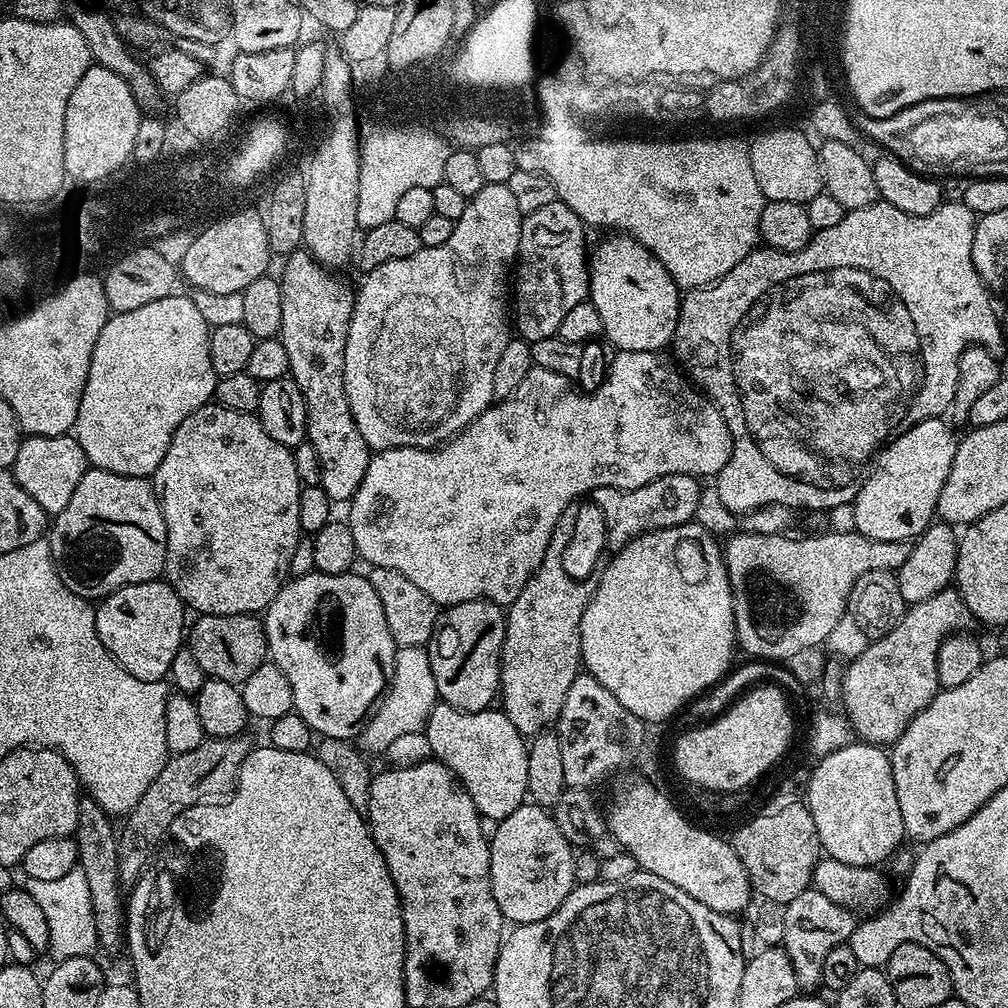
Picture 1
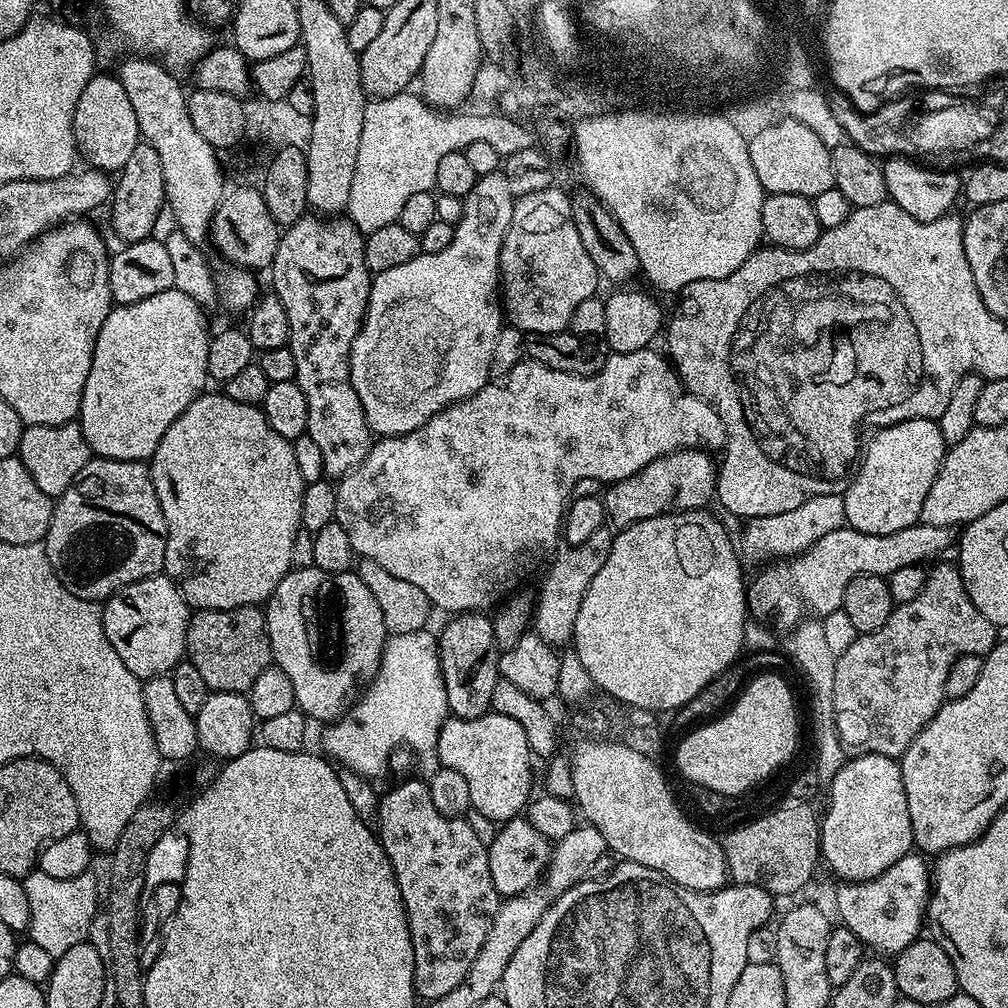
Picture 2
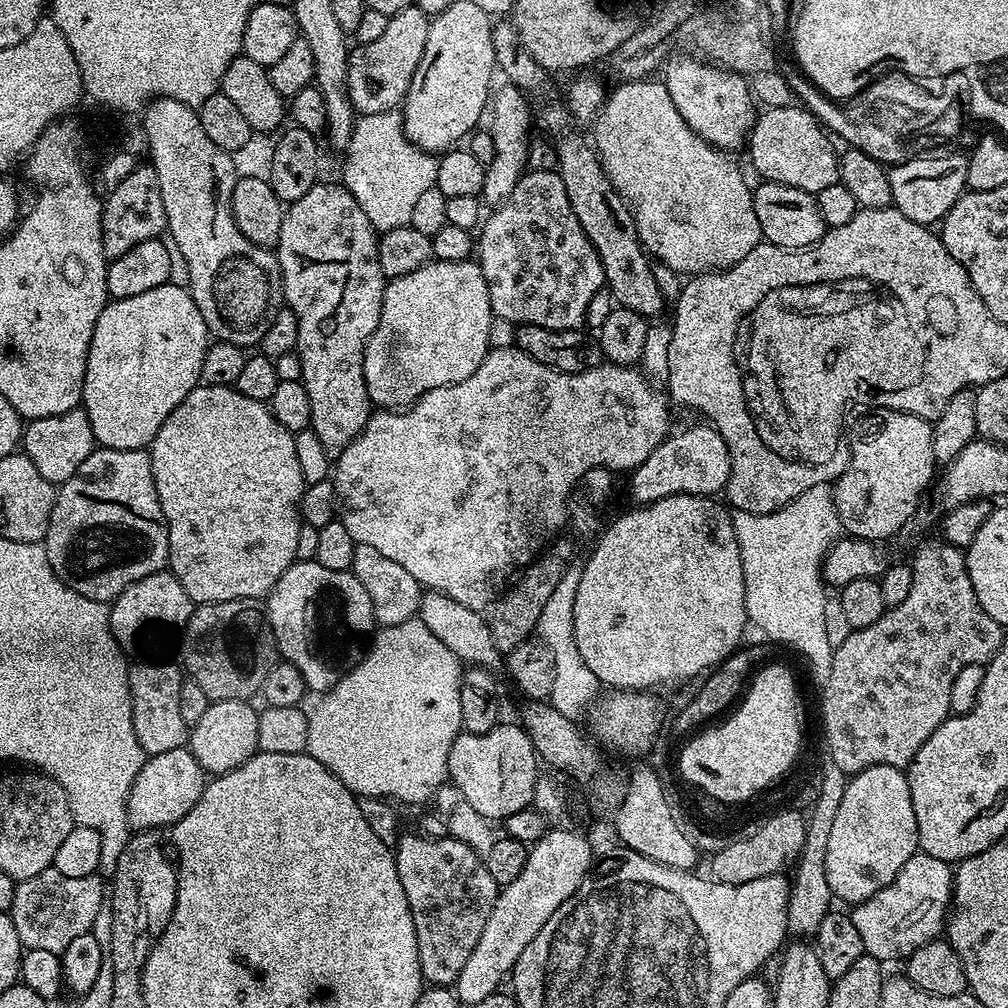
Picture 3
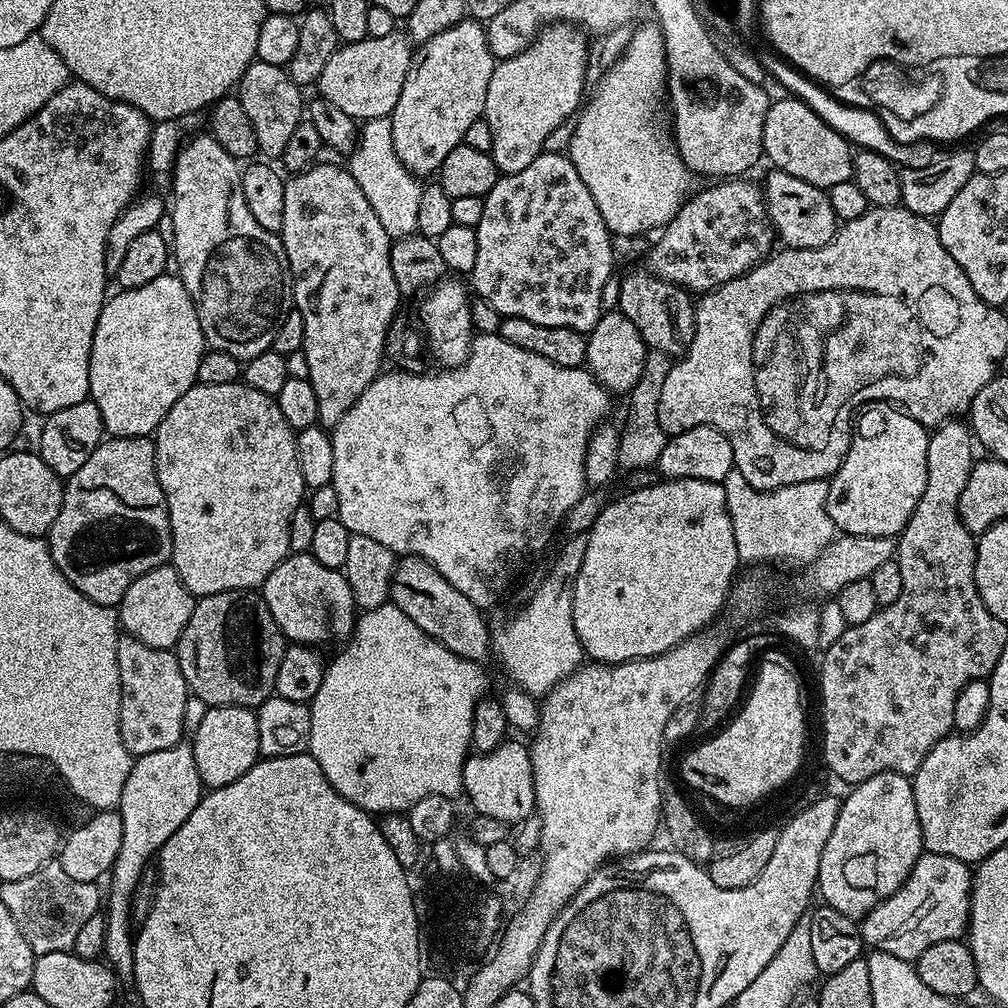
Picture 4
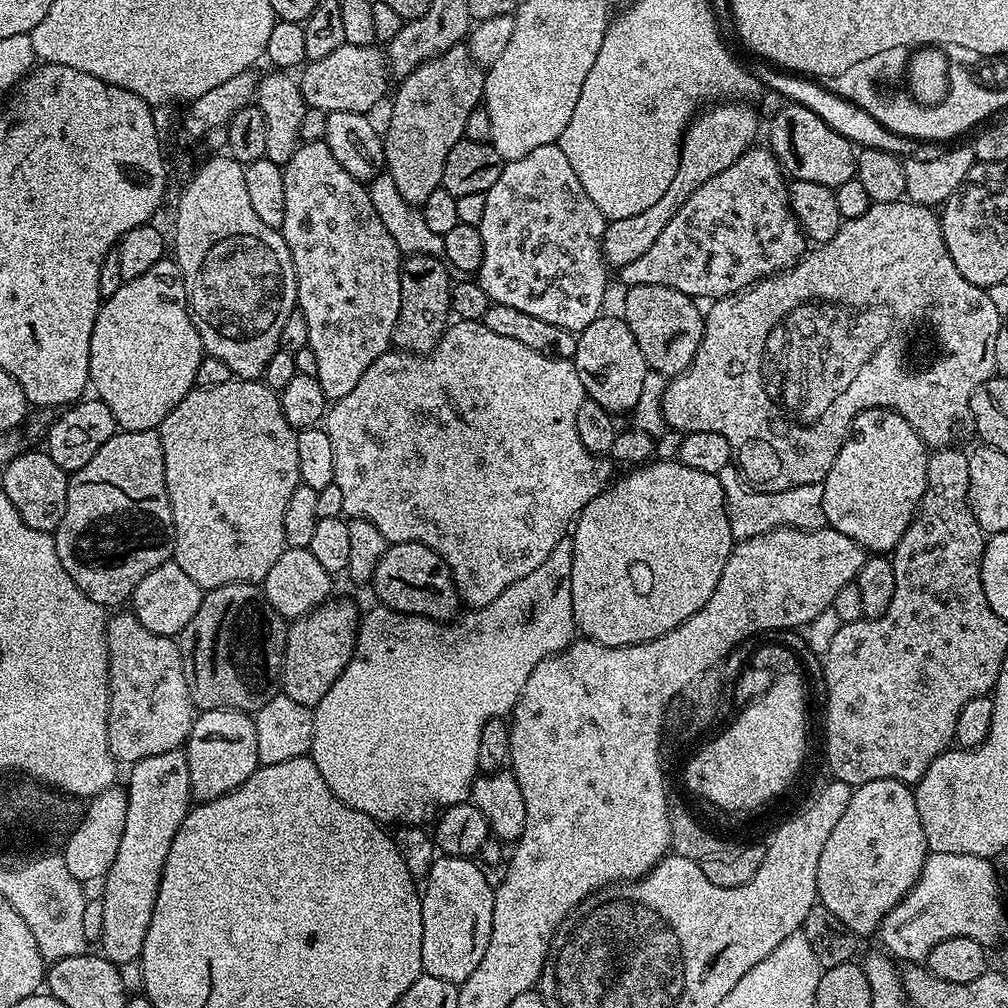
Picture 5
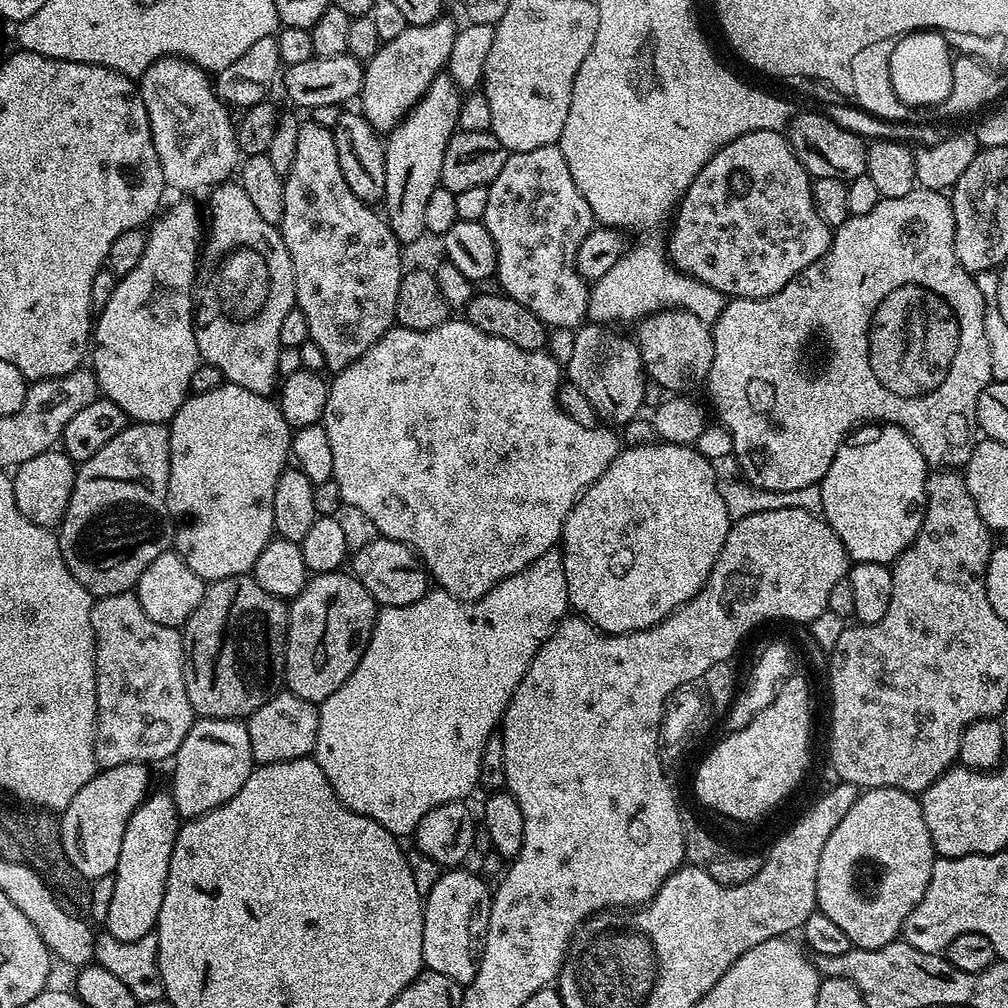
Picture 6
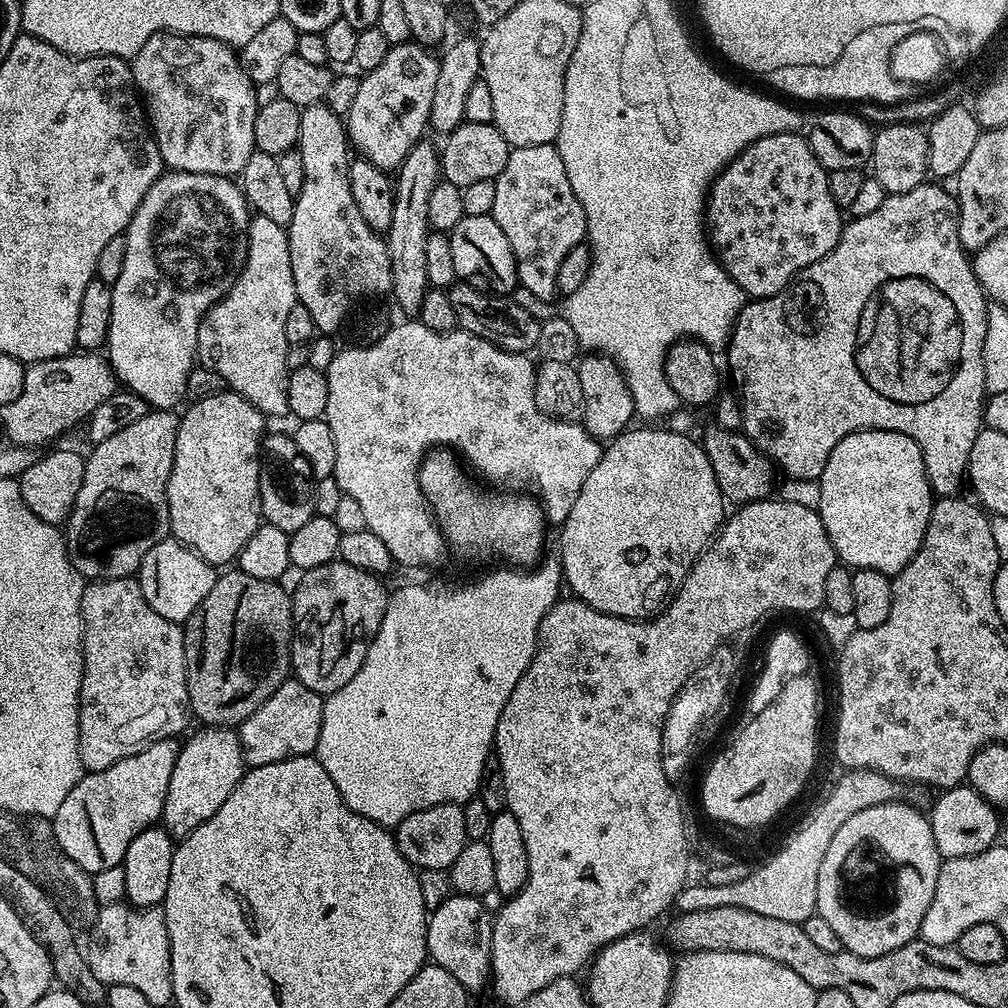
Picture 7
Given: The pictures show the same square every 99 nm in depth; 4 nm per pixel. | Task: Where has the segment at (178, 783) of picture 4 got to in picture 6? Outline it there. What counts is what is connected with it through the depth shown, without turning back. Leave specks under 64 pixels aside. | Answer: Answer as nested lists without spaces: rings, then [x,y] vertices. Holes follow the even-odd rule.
[[[155,792],[149,793],[131,815],[122,838],[118,866],[113,872],[114,893],[104,926],[114,939],[126,943],[151,935],[155,929],[169,878],[170,855],[182,823],[171,793]]]

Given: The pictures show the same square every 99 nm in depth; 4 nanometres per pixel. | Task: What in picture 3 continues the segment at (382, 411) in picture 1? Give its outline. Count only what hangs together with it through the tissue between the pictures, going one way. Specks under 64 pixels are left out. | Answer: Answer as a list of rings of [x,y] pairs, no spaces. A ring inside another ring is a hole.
[[[497,87],[490,100],[490,116],[492,112],[492,125],[490,131],[494,138],[494,158],[484,170],[484,185],[480,191],[483,203],[488,206],[498,206],[514,190],[528,163],[528,147],[530,135],[528,127],[533,127],[533,109],[529,106],[529,97],[517,87]],[[433,259],[432,263],[410,274],[388,280],[384,285],[378,326],[364,351],[364,381],[369,400],[380,410],[403,410],[411,408],[420,397],[438,386],[457,384],[470,378],[490,351],[488,339],[492,317],[490,292],[475,259],[458,262]]]

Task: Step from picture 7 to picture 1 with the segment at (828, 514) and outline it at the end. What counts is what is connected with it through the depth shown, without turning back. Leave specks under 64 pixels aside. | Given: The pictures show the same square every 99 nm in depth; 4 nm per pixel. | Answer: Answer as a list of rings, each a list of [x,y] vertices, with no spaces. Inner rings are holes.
[[[943,419],[923,420],[901,436],[891,441],[875,457],[876,469],[863,477],[860,492],[852,501],[854,510],[855,531],[861,532],[866,538],[874,538],[878,542],[912,542],[927,532],[933,523],[936,513],[936,503],[943,483],[946,482],[951,464],[954,462],[958,436],[952,433]]]

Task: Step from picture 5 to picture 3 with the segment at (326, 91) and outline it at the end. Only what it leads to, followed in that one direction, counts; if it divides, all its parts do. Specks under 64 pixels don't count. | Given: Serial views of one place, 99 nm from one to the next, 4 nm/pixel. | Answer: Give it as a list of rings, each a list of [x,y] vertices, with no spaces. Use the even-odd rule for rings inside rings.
[[[418,7],[404,8],[388,17],[386,34],[369,44],[353,47],[348,54],[346,86],[353,109],[360,114],[378,114],[399,109],[408,93],[414,70],[426,50],[430,17]]]

